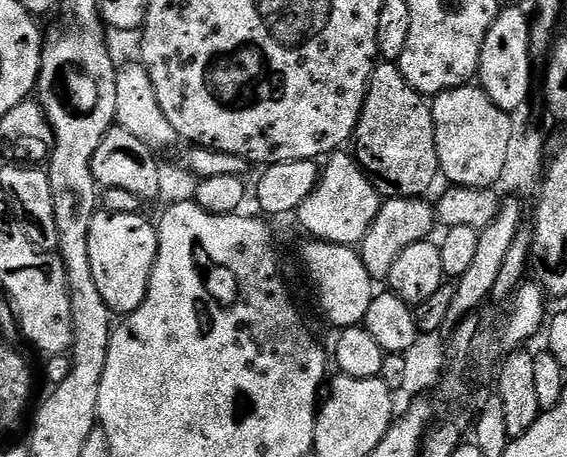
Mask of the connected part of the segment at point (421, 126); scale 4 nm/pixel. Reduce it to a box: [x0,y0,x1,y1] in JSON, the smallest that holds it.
[352,61,439,200]

